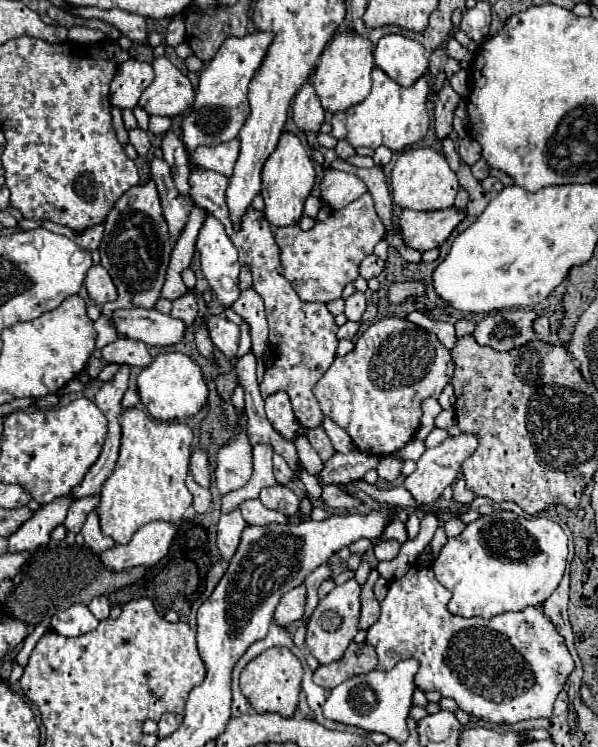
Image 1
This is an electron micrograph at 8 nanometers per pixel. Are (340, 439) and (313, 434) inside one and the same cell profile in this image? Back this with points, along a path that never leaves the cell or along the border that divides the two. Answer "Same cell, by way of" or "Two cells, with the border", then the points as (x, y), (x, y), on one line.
Two cells, with the border (321, 426), (324, 428), (325, 434), (328, 434), (328, 437), (330, 438), (330, 441), (332, 442), (332, 445), (334, 446), (334, 449), (337, 452)

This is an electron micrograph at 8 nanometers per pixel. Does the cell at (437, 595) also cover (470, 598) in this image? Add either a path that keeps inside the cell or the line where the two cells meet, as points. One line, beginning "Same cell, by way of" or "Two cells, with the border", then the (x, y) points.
Two cells, with the border (432, 569), (436, 574), (436, 579), (446, 589), (451, 591), (451, 599), (448, 603), (448, 611), (450, 613), (465, 618), (478, 616), (489, 619)

